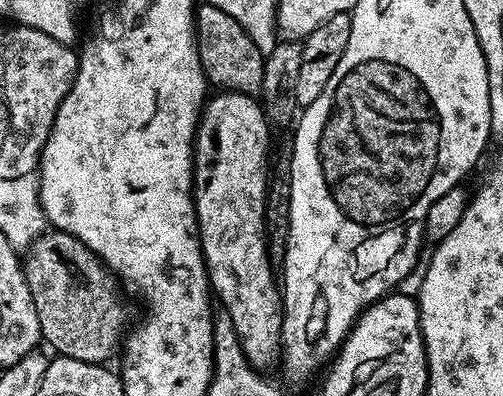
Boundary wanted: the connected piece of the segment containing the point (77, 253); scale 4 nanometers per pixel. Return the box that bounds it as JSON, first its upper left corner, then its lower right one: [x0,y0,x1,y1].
[22,228,129,364]

